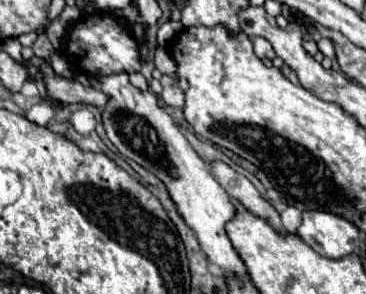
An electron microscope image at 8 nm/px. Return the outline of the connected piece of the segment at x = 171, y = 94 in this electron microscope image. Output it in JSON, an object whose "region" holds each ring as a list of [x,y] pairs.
{"region":[[[161,76],[161,84],[163,84],[163,102],[167,106],[175,106],[175,108],[183,108],[185,106],[185,92],[177,86],[177,82],[169,76]]]}

